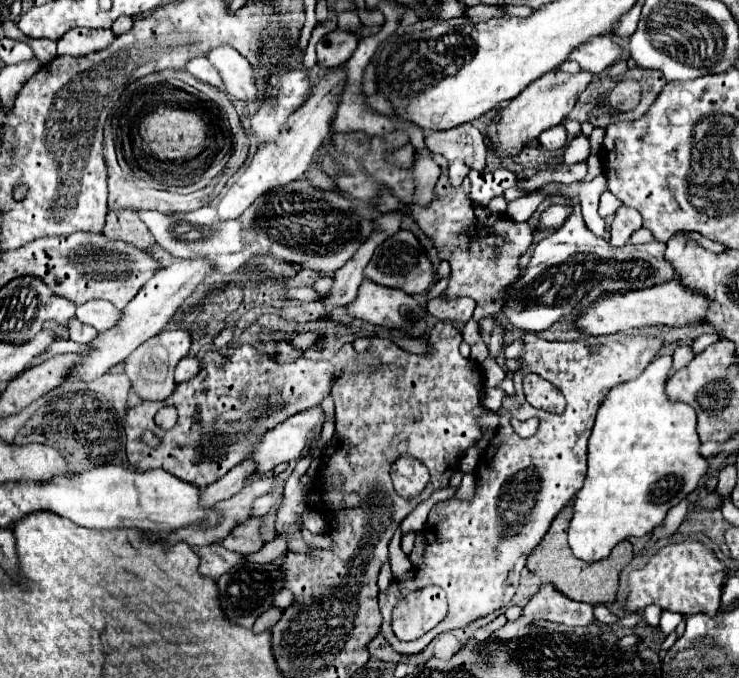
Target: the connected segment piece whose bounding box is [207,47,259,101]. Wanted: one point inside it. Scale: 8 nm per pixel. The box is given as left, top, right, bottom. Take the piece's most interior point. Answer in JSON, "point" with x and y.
{"point":[236,72]}

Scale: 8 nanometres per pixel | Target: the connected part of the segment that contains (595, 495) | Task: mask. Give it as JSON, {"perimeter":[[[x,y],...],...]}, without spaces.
{"perimeter":[[[671,355],[655,357],[647,369],[633,381],[615,385],[597,411],[593,433],[589,437],[589,469],[583,487],[573,501],[573,517],[569,527],[569,545],[575,557],[587,563],[609,557],[619,541],[629,537],[643,537],[655,527],[661,527],[667,511],[681,503],[707,471],[707,461],[697,453],[699,435],[695,431],[697,415],[689,405],[671,403],[665,393],[667,373],[671,369]]]}

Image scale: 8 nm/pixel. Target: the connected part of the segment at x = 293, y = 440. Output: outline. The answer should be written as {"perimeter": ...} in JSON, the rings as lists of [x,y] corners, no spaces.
{"perimeter":[[[313,407],[269,429],[269,433],[265,433],[261,441],[257,441],[257,449],[249,453],[249,459],[255,463],[253,475],[267,475],[279,463],[297,461],[307,443],[313,439],[315,427],[319,427],[321,417],[321,407]]]}

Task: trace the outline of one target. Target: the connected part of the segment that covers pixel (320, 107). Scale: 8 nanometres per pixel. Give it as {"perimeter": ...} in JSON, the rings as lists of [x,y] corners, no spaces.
{"perimeter":[[[345,65],[327,73],[311,89],[311,95],[307,97],[307,101],[289,115],[289,121],[285,123],[285,129],[281,129],[281,137],[277,141],[259,147],[259,151],[255,153],[247,171],[241,175],[241,179],[237,183],[233,183],[227,189],[225,197],[219,201],[217,213],[221,215],[221,219],[239,217],[259,195],[267,193],[273,187],[281,187],[281,185],[287,185],[289,181],[299,179],[309,169],[309,165],[313,163],[315,151],[331,135],[329,117],[333,117],[333,89],[337,89],[337,85],[341,85],[341,77],[345,77]]]}

